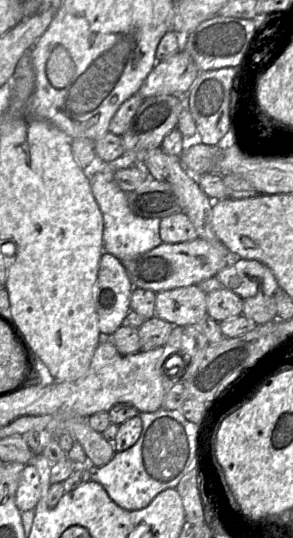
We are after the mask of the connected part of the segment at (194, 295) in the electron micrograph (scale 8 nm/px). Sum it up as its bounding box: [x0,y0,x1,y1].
[155,285,207,326]

